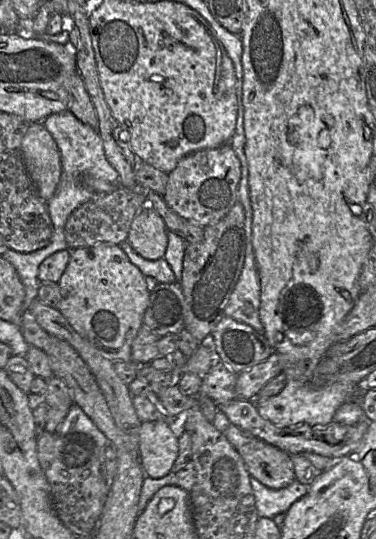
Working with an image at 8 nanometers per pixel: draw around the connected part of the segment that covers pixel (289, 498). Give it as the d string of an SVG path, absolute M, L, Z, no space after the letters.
M250 477L250 484L258 516L271 519L279 513L286 513L294 502L308 492L309 487L296 479L280 489L271 489L253 477Z

